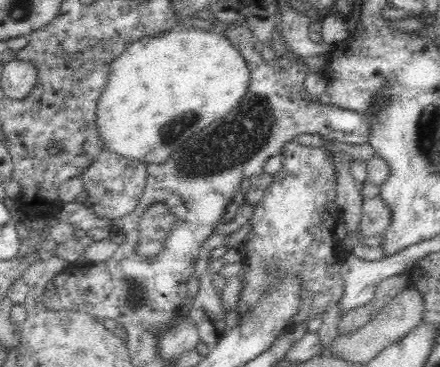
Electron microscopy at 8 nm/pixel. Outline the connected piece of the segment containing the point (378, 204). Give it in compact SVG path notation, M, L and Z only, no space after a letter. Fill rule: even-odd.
M380 196L363 198L363 216L359 222L361 237L374 237L385 233L391 224L391 211Z

